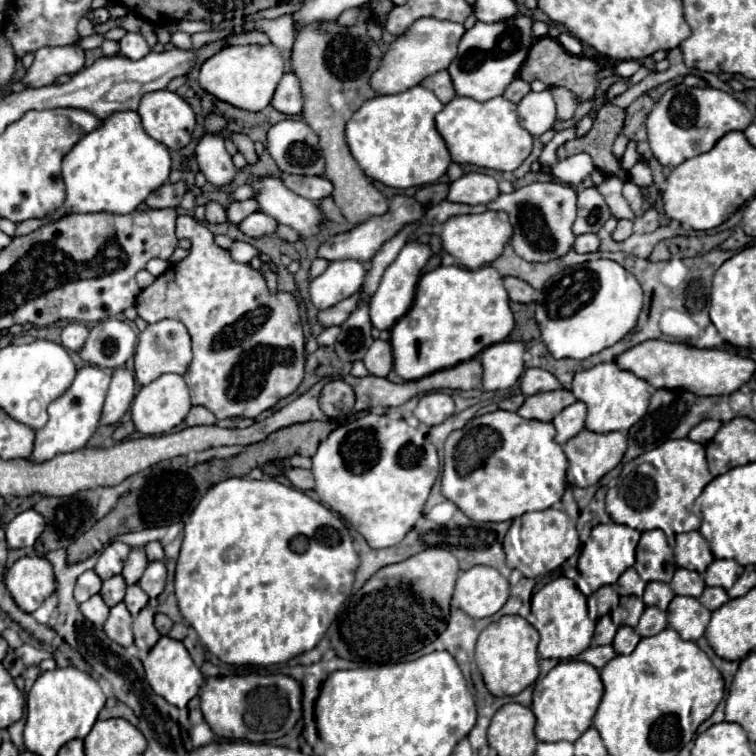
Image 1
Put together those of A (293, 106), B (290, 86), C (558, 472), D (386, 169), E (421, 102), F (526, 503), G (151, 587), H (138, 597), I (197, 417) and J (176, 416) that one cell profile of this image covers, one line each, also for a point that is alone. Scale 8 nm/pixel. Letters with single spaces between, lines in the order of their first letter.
A B
C F
D E
G
H
I
J

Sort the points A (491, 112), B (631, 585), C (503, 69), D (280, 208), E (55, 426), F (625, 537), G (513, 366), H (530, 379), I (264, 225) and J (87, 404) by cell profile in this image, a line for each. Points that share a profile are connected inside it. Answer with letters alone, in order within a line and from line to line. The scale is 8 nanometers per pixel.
A
B
C
D
E J
F
G
H
I

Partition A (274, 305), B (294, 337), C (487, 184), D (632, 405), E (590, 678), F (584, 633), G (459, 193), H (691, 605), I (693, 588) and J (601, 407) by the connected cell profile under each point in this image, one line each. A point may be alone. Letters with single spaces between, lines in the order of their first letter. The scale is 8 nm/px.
A B
C G
D J
E
F
H
I

